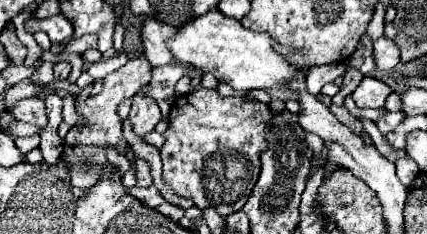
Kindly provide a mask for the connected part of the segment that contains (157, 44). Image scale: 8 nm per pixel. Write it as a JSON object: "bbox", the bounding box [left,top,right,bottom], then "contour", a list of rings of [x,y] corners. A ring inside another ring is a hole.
{"bbox":[141,19,177,67],"contour":[[[147,19],[141,27],[141,37],[145,45],[145,55],[153,67],[163,67],[163,65],[173,65],[177,59],[173,53],[167,49],[169,37],[177,35],[175,27],[169,27],[165,23],[157,23],[155,19]]]}

